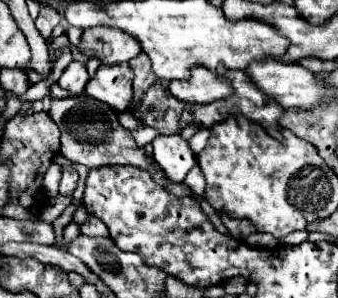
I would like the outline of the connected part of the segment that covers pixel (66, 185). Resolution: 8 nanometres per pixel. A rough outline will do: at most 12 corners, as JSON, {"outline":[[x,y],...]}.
{"outline":[[65,169],[59,193],[73,195],[79,181],[75,169]]}

